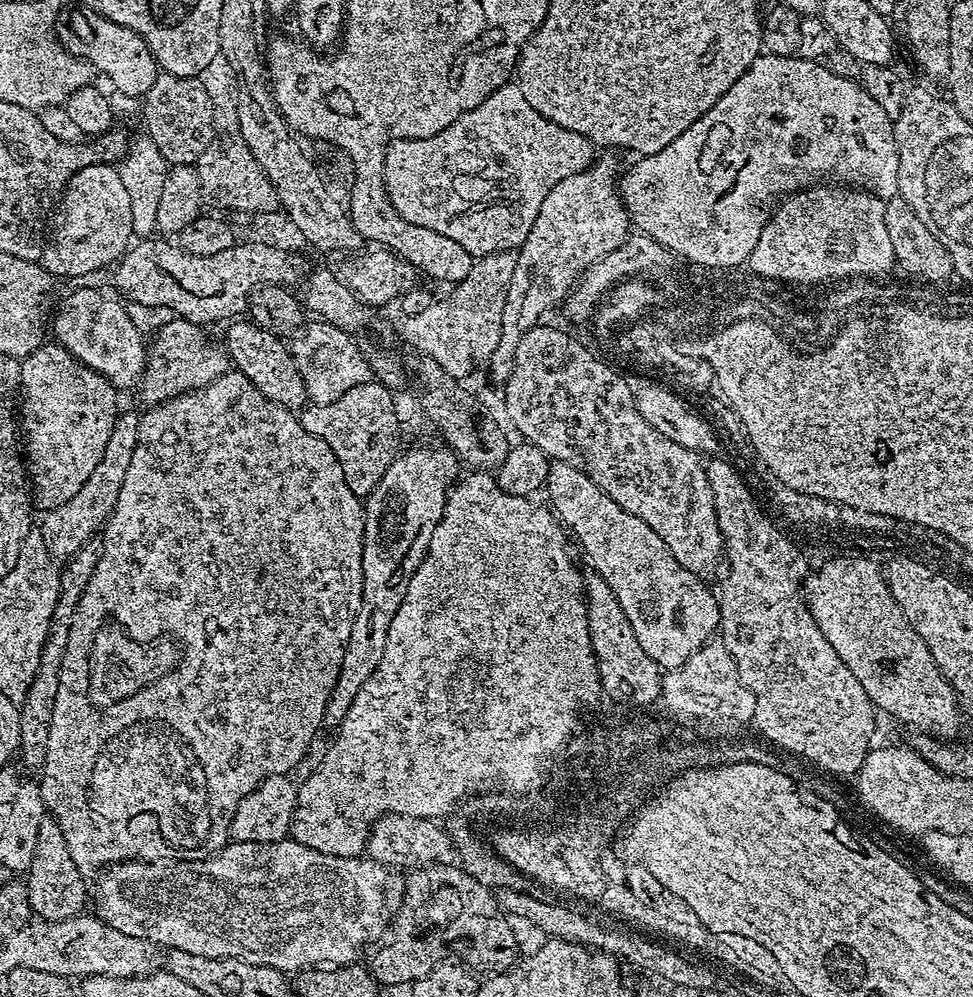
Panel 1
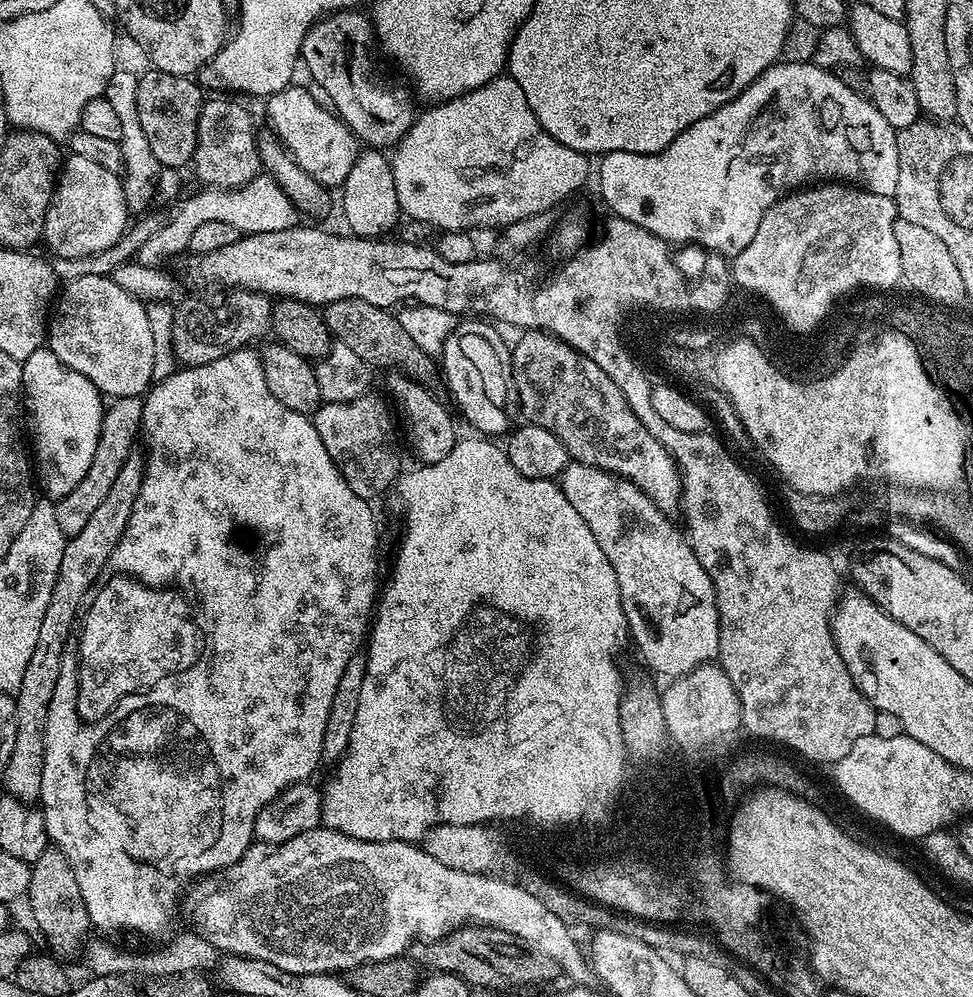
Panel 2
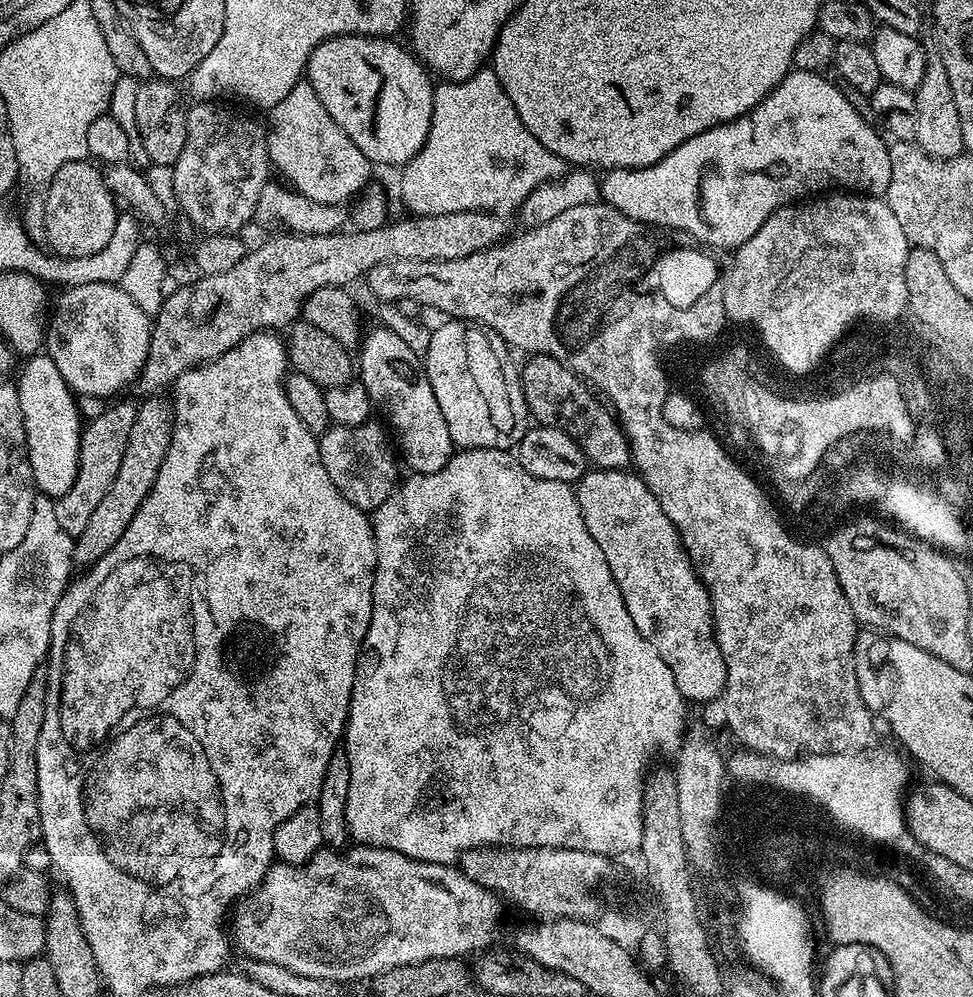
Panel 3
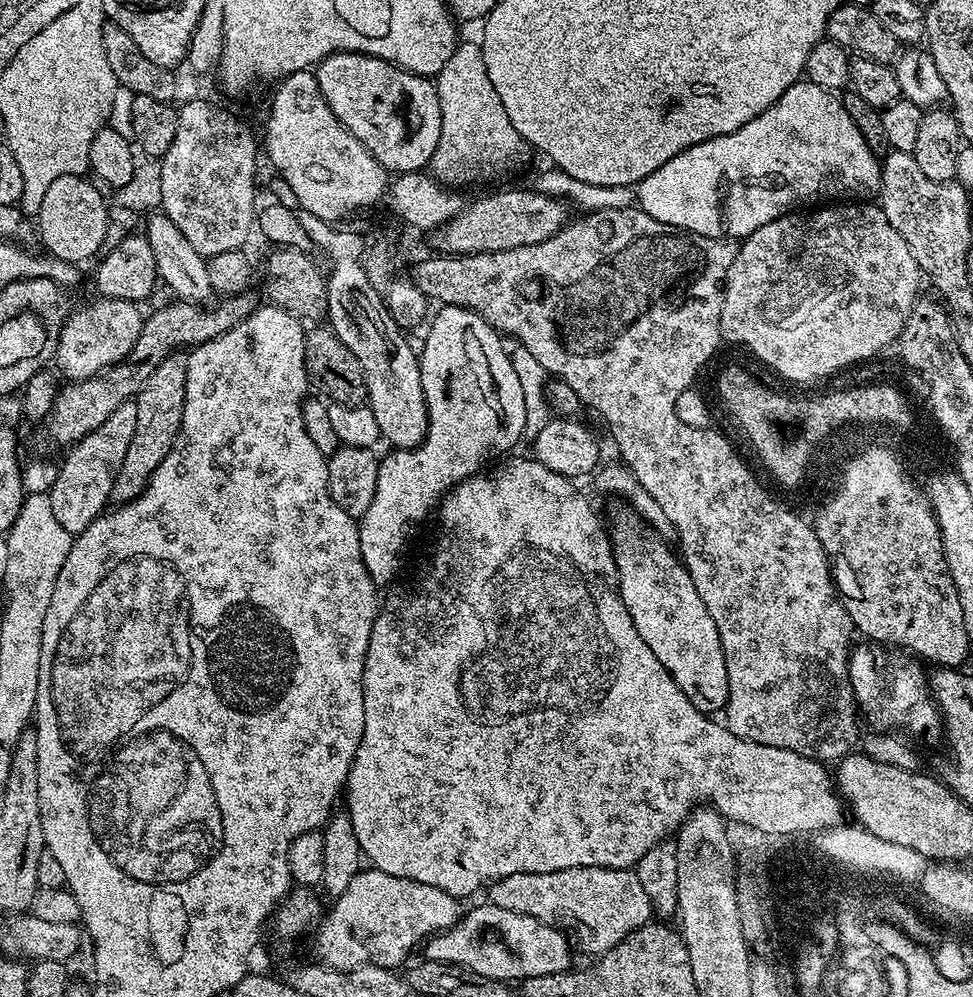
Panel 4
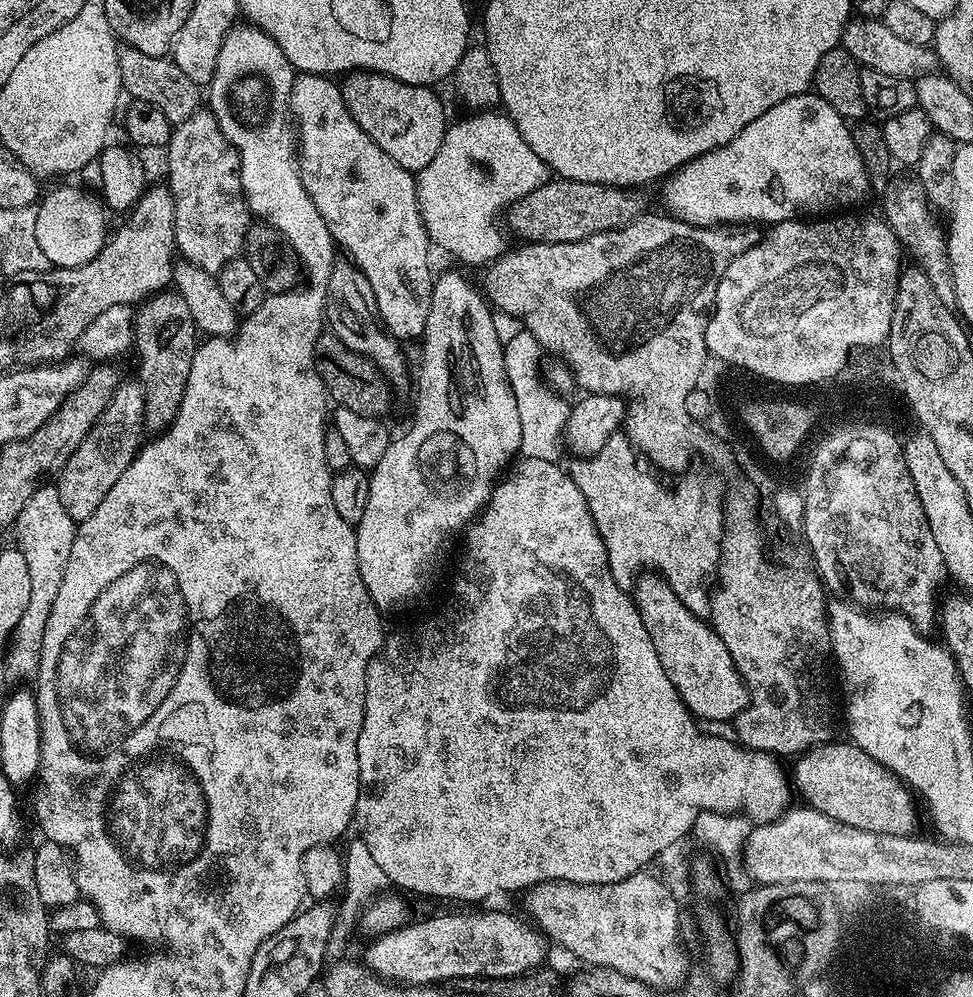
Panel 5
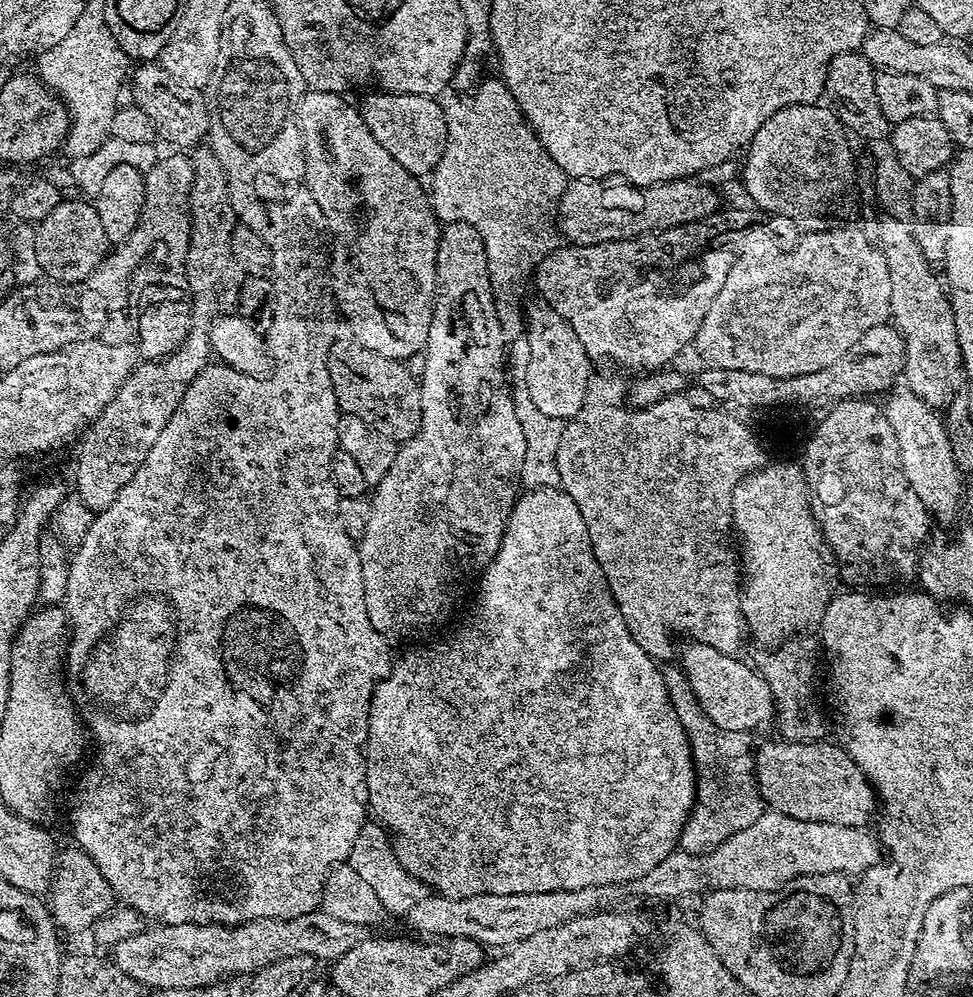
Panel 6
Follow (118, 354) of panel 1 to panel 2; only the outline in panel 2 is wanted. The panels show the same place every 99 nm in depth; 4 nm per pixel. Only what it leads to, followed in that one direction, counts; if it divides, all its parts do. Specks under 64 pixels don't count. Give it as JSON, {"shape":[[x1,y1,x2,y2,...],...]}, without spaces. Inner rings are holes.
{"shape":[[111,276,74,278,63,285,47,320,46,347,56,355,58,362,70,370,78,370,78,374,84,374,94,382,96,389,105,397,143,397,153,383,154,339,146,307,135,296,122,290]]}

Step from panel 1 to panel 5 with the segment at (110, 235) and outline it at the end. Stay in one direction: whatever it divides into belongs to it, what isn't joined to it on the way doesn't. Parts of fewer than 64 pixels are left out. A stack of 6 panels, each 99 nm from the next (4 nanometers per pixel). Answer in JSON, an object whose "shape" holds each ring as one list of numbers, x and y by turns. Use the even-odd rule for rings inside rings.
{"shape":[[56,188,39,201,36,213,38,246,53,268,77,268,90,261,102,250,106,239,104,212,106,208,95,195,80,188]]}

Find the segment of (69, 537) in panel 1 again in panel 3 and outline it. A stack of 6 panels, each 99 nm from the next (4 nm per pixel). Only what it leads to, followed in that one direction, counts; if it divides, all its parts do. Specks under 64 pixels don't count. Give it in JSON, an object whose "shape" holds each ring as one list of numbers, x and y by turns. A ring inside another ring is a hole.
{"shape":[[116,404,105,412,100,412,92,421,83,425,80,434,80,453,78,454,78,474,74,478,74,486,66,490,56,500,56,515,62,530,75,538,86,530,94,510,106,498,106,490,114,483,118,475,118,465,122,463,122,454,126,454,126,441,130,438,130,430,136,421,137,405]]}

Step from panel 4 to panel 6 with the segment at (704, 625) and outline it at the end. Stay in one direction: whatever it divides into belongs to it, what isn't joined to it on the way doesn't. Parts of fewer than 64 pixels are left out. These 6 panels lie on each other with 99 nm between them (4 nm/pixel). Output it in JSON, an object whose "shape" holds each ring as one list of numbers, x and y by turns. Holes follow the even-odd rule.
{"shape":[[692,642,689,645,682,661,684,675,688,677,688,684,692,688,692,693,696,695,704,715,716,725,717,729,728,734,748,732,751,728,756,728,767,720,769,723,773,719,772,691,753,665,751,668,750,665,736,660,740,658,735,655,719,652,709,644]]}

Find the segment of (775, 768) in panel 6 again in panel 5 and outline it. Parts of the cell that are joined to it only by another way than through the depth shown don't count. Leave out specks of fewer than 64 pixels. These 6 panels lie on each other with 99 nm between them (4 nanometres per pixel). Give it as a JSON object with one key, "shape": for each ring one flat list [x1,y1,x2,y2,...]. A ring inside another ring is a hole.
{"shape":[[836,743,810,748,795,761,796,769,791,769,790,780,799,799,801,796,807,807,826,814,826,818,834,818,834,822,854,826,854,830,870,830,874,834,891,836,913,835,917,831,918,800,912,789,858,745]]}

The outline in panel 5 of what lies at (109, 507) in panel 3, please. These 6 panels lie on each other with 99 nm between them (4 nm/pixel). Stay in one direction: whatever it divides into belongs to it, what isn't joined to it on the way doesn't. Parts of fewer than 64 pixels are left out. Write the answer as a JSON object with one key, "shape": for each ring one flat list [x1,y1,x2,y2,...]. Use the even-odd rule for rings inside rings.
{"shape":[[175,290,155,293,143,301,134,312,134,352,140,355,139,383,144,389,144,426,149,433,159,434,174,422,190,366,198,347,198,329,190,314,190,306]]}

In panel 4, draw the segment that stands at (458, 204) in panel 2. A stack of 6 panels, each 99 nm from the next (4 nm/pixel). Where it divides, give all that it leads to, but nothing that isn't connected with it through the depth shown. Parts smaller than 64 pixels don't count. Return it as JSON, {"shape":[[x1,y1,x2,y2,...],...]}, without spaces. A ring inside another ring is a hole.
{"shape":[[457,43,450,62,442,66,434,83,442,110,442,134,430,165,435,179,448,186,460,186,456,184,466,180,472,184,484,175,502,171,507,164,530,152,530,145,514,130,514,122,506,115,506,106,502,106,502,98,494,91,490,74,486,74,479,43]]}

